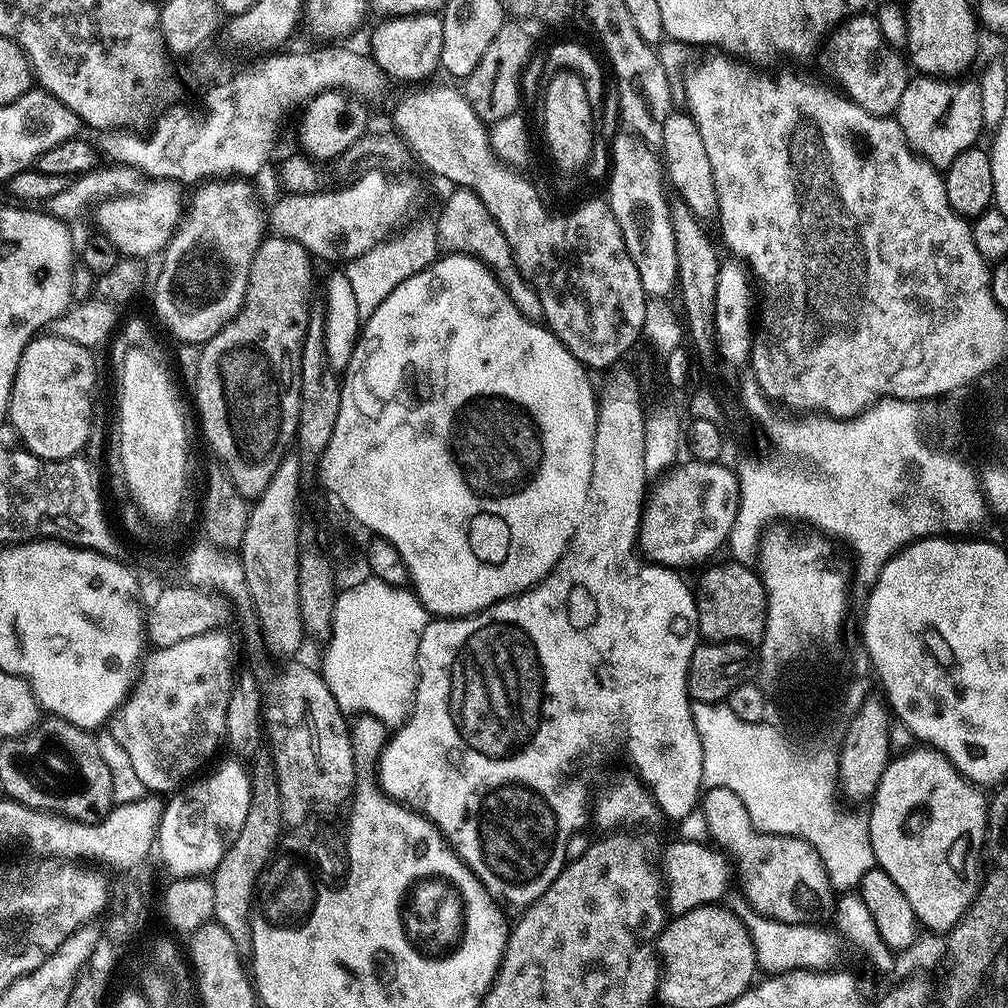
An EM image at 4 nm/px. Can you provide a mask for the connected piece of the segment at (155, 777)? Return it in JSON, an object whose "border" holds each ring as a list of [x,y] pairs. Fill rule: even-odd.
{"border":[[[220,631],[149,651],[139,665],[140,677],[135,677],[124,703],[111,717],[112,734],[126,750],[149,793],[175,793],[225,743],[226,706],[238,667],[236,648],[231,638]]]}

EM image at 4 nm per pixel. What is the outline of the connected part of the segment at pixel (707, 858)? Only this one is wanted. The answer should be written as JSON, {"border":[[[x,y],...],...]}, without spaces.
{"border":[[[679,838],[673,840],[673,844],[665,846],[664,861],[658,864],[659,871],[662,873],[662,895],[666,901],[667,911],[672,916],[681,916],[695,908],[723,901],[729,891],[729,889],[727,890],[728,872],[730,876],[730,864],[725,853],[708,844],[699,844],[693,840],[681,840]]]}

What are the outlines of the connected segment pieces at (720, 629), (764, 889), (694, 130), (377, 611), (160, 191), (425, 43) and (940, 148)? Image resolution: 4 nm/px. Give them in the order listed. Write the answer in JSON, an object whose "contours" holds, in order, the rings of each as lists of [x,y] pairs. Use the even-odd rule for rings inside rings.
{"contours":[[[[727,563],[716,564],[713,568],[705,567],[705,572],[700,576],[700,585],[695,585],[701,637],[708,642],[734,640],[755,646],[764,640],[768,617],[768,596],[764,593],[764,583],[760,581],[759,571],[753,570],[749,565]]],[[[710,788],[703,793],[698,805],[699,811],[704,813],[708,835],[711,843],[717,849],[726,853],[727,859],[734,865],[734,872],[740,875],[740,888],[745,900],[748,901],[758,914],[768,916],[778,922],[787,924],[819,925],[820,920],[828,916],[828,907],[833,907],[834,893],[832,884],[828,881],[828,871],[820,855],[802,839],[801,836],[779,836],[769,832],[760,832],[751,824],[750,815],[742,799],[732,789]]],[[[669,111],[665,115],[662,134],[658,141],[659,147],[664,147],[662,163],[666,169],[667,179],[672,188],[676,187],[675,195],[679,199],[685,200],[697,217],[715,217],[717,215],[716,183],[714,182],[714,174],[710,170],[710,157],[706,155],[706,145],[702,142],[700,127],[696,125],[696,121],[687,111],[676,111]]],[[[369,575],[368,580],[361,582],[353,589],[341,591],[336,598],[334,606],[334,614],[332,615],[332,634],[326,641],[328,649],[324,652],[324,668],[322,667],[322,675],[326,686],[330,690],[330,694],[334,694],[334,702],[338,702],[338,706],[346,714],[359,714],[361,716],[373,716],[380,719],[388,730],[395,730],[408,719],[412,710],[412,700],[416,697],[416,659],[418,658],[418,646],[422,634],[426,630],[426,626],[430,623],[430,613],[425,608],[423,602],[418,599],[415,591],[409,590],[407,587],[399,588],[398,586],[390,586],[386,582],[382,582],[378,577]]],[[[152,180],[145,184],[148,185],[137,192],[129,191],[127,194],[104,198],[95,205],[96,224],[100,227],[97,229],[110,238],[110,242],[114,242],[124,256],[149,258],[155,252],[156,255],[163,253],[186,212],[185,197],[184,200],[180,197],[181,185],[170,180]]],[[[413,12],[411,16],[384,18],[372,32],[372,61],[392,80],[424,80],[440,68],[442,19],[436,12]]],[[[920,74],[909,79],[902,102],[898,102],[894,119],[902,126],[906,142],[916,155],[933,164],[937,170],[947,170],[958,154],[973,147],[984,128],[980,85],[975,79],[968,79],[957,82],[952,78]]]]}

